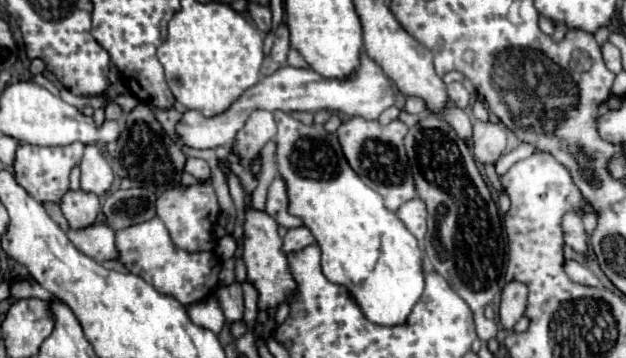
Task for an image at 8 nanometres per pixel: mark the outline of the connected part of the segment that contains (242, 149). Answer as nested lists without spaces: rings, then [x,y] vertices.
[[[254,111],[250,113],[246,125],[238,131],[238,137],[232,143],[232,153],[238,153],[238,157],[242,157],[242,165],[250,165],[250,161],[258,161],[262,147],[274,135],[274,115],[270,111]]]

